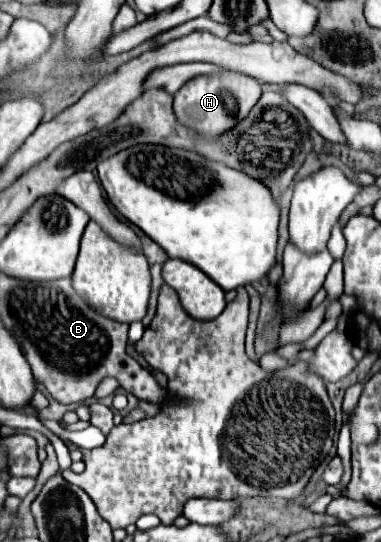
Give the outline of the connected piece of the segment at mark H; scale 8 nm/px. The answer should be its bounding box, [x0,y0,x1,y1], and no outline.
[173,72,261,136]

